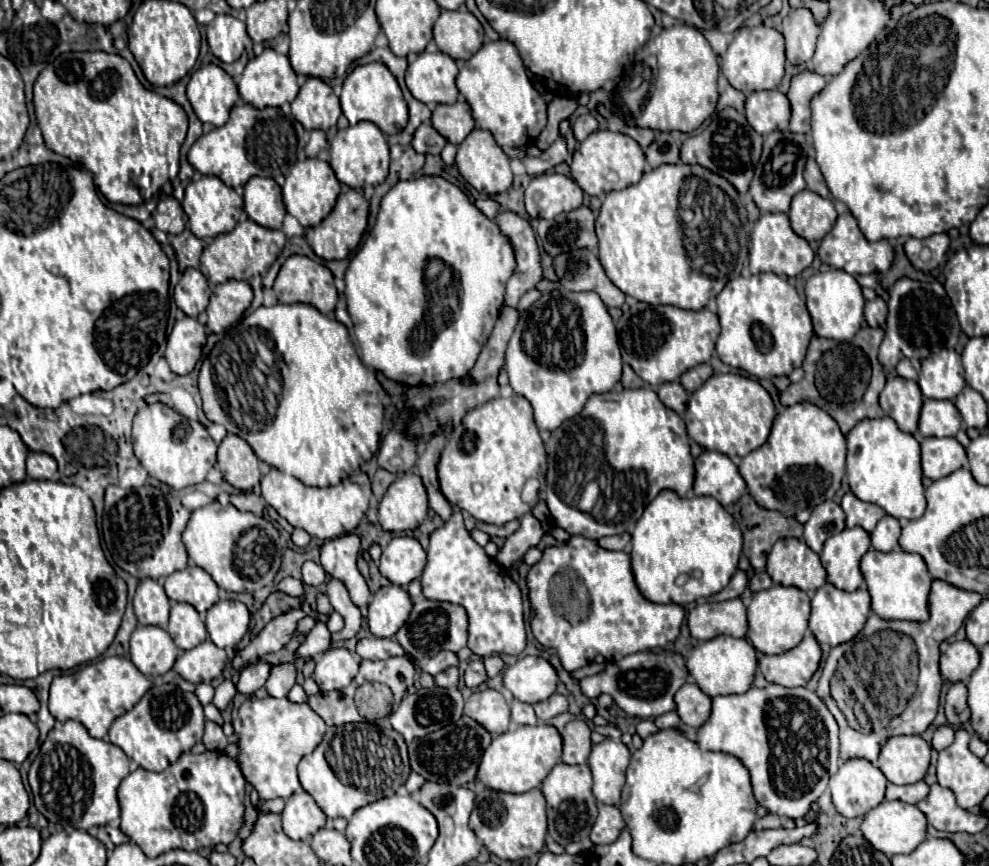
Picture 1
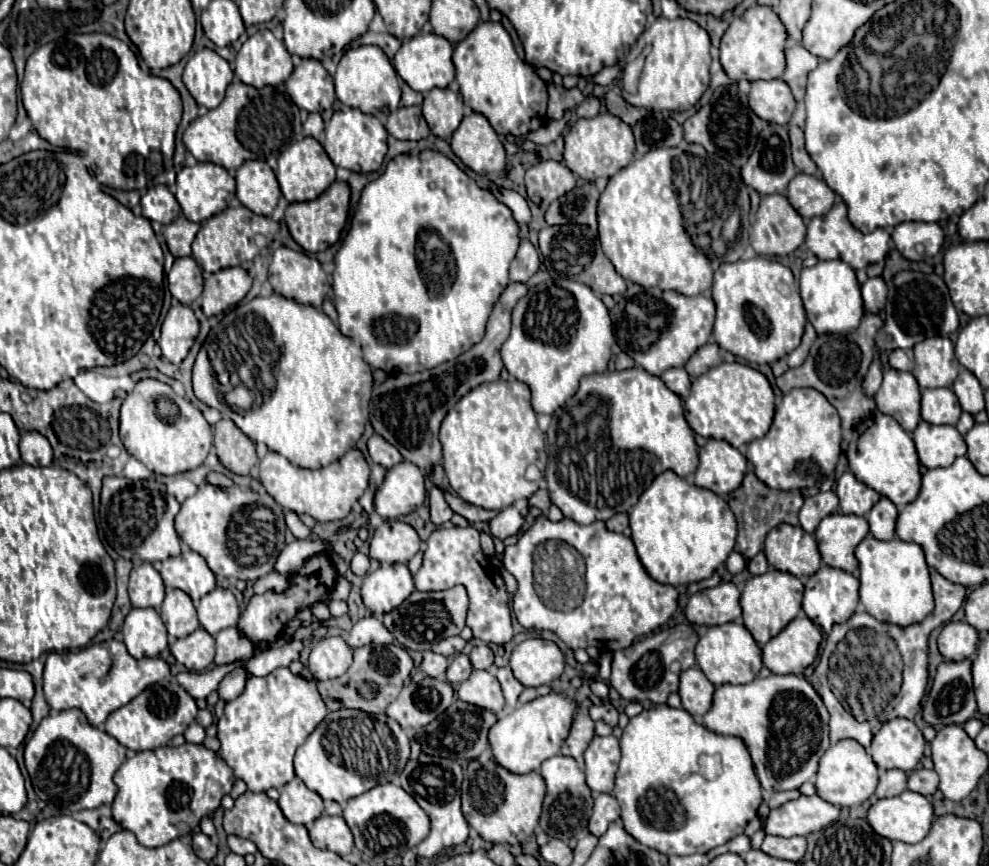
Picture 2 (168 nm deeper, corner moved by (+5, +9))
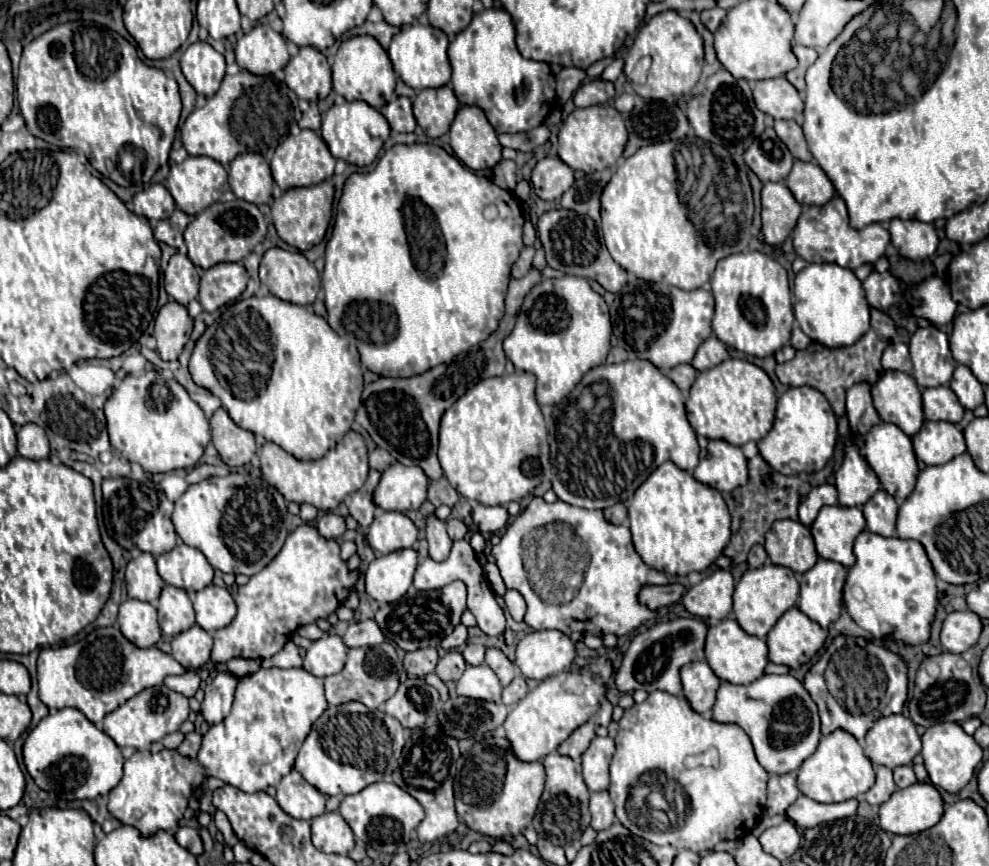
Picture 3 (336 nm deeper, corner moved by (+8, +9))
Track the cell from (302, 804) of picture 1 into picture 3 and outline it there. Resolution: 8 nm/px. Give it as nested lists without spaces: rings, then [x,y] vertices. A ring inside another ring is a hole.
[[[296,770],[286,774],[282,782],[276,786],[276,790],[276,800],[280,808],[292,818],[312,820],[324,814],[326,798],[312,784],[308,784]]]

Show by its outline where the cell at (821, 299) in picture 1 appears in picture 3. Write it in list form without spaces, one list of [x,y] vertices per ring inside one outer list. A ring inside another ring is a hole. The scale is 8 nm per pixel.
[[[808,264],[806,268],[802,268],[794,278],[792,308],[804,334],[824,346],[852,346],[852,342],[858,342],[870,326],[870,306],[864,298],[862,282],[854,276],[852,270],[842,268],[838,264]]]

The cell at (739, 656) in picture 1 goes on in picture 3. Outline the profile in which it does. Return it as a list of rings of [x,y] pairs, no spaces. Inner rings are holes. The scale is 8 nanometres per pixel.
[[[726,618],[708,628],[706,660],[720,680],[728,680],[732,684],[750,684],[764,674],[764,668],[768,664],[768,646],[764,640],[746,634],[736,620]]]

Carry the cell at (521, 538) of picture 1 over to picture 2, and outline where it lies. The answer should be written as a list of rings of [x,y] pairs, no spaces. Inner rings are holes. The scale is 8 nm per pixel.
[[[509,506],[507,510],[499,512],[497,518],[493,518],[493,520],[489,522],[489,526],[491,526],[491,534],[493,534],[495,538],[505,540],[505,538],[509,538],[509,536],[515,536],[515,534],[521,530],[523,522],[525,522],[525,520],[523,520],[521,512],[519,512],[515,506]]]

